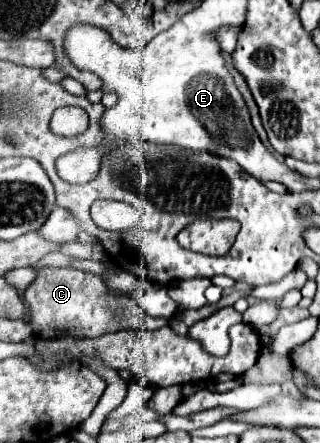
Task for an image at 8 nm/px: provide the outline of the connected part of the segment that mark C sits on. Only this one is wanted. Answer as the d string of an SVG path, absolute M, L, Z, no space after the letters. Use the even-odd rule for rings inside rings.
M44 267L38 271L36 281L24 291L24 303L30 309L30 327L36 337L56 339L56 337L100 337L120 329L158 329L166 325L166 319L152 319L144 309L132 299L132 295L122 295L108 291L102 277L78 269L54 269ZM116 307L124 309L124 319L116 317Z

